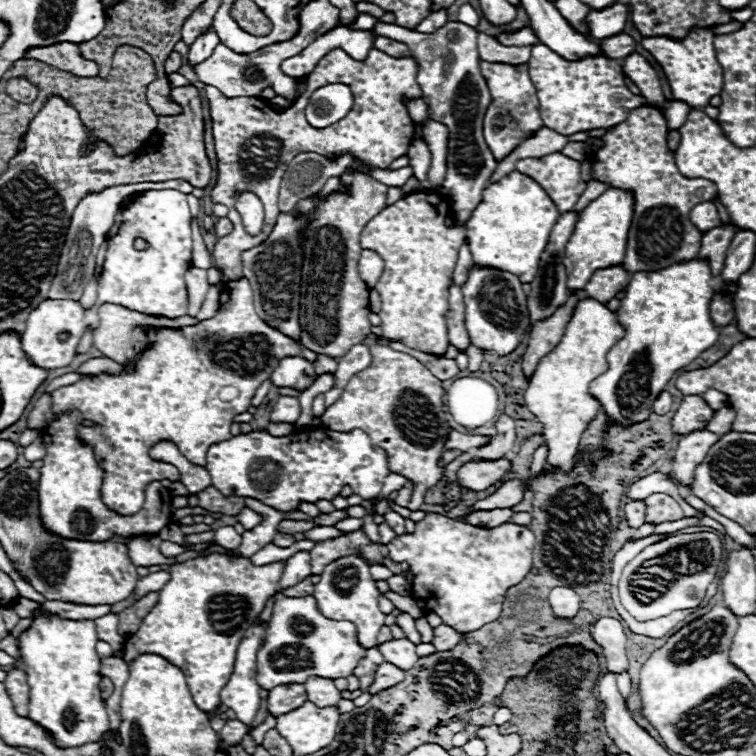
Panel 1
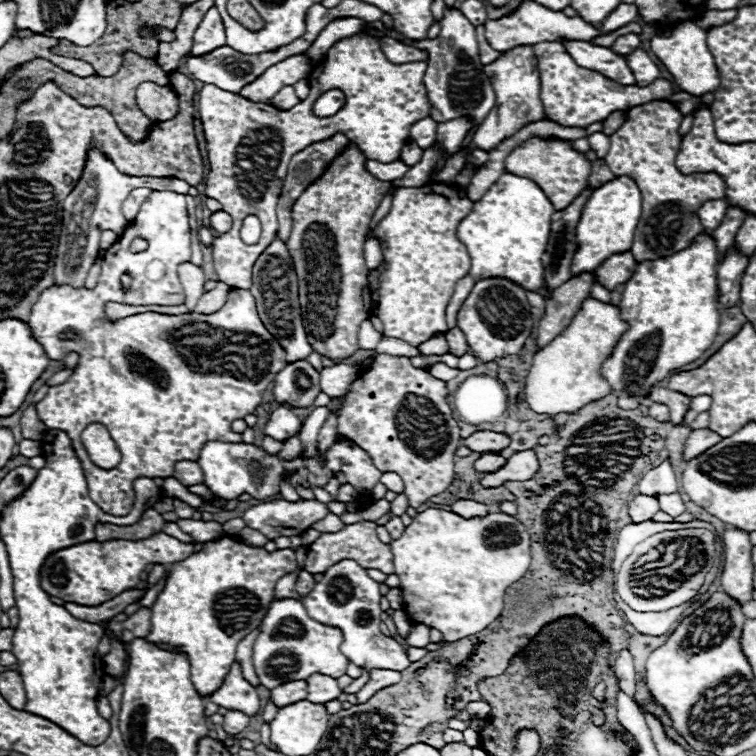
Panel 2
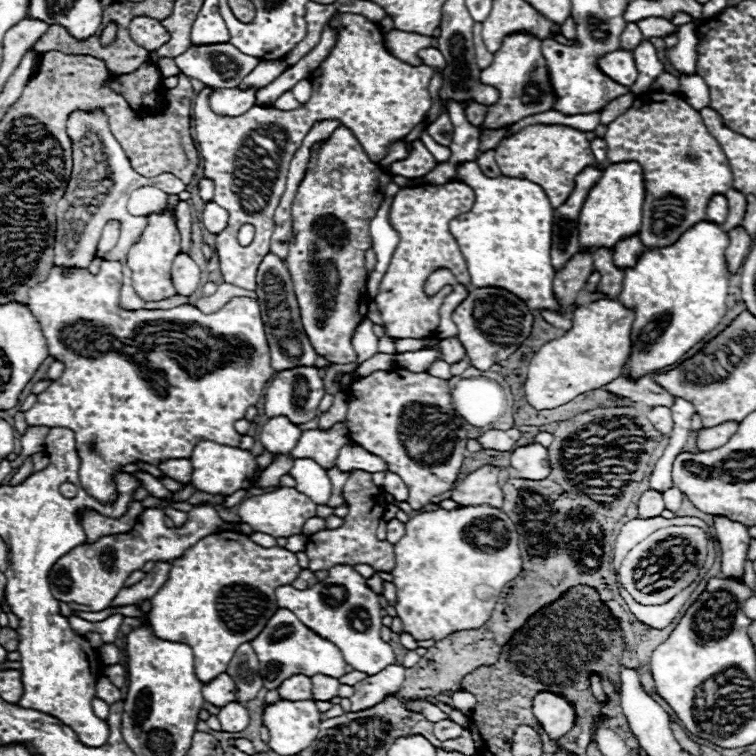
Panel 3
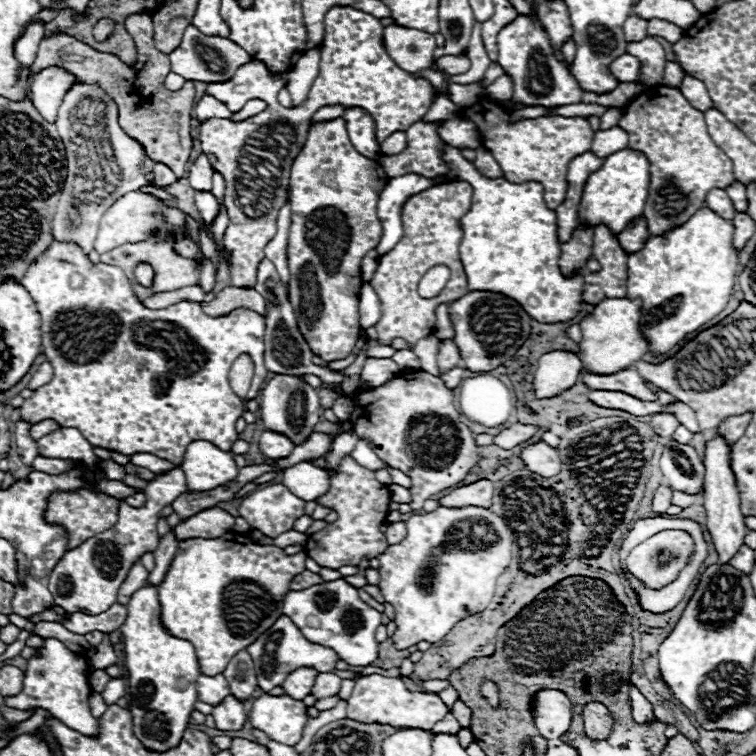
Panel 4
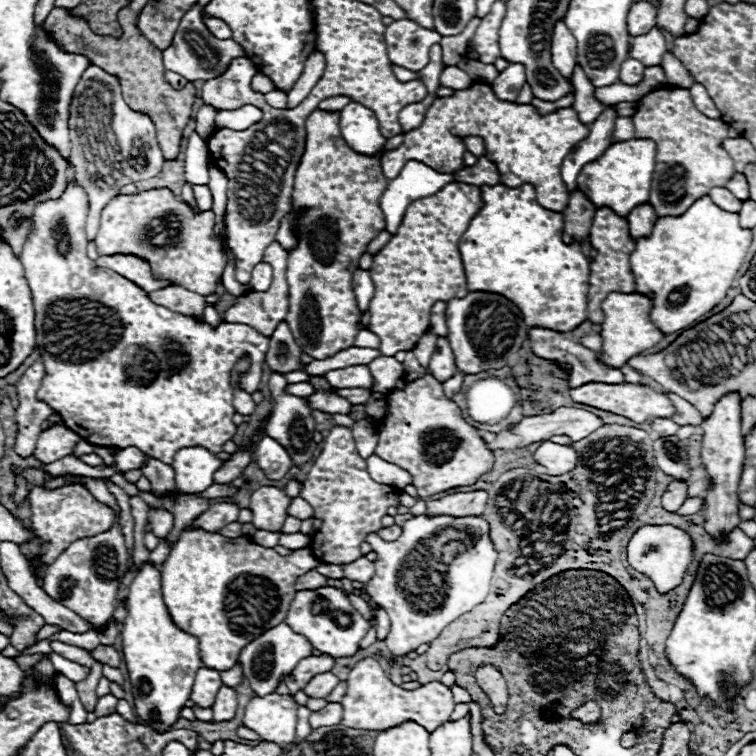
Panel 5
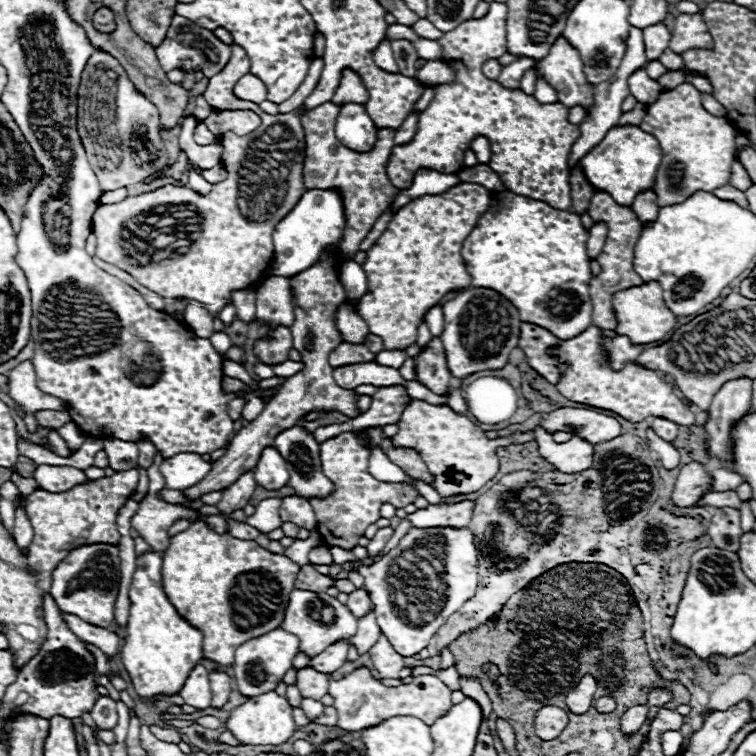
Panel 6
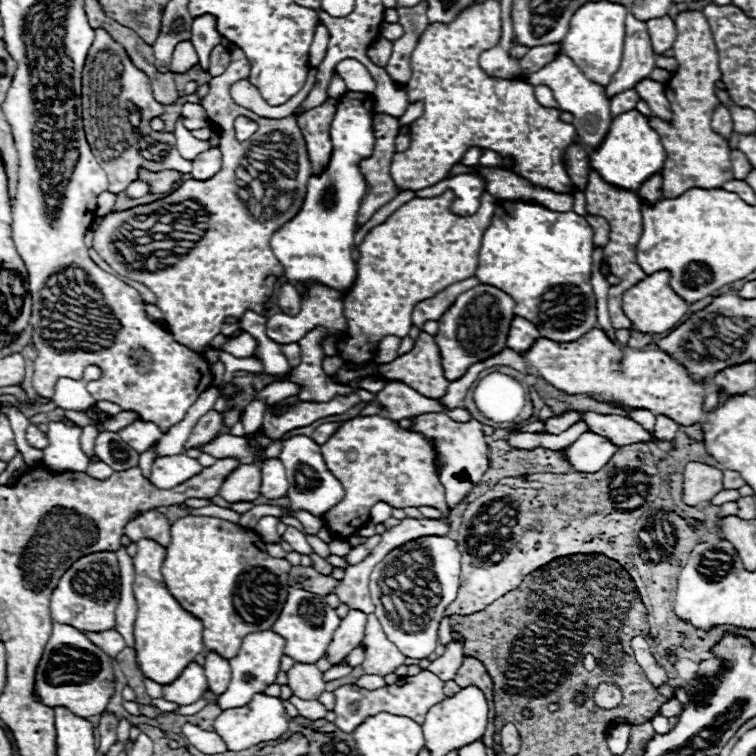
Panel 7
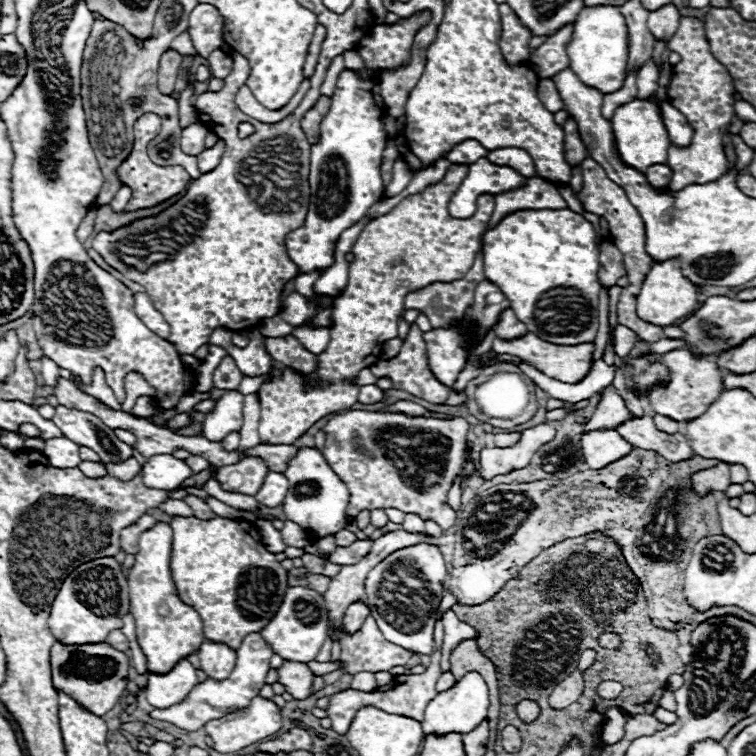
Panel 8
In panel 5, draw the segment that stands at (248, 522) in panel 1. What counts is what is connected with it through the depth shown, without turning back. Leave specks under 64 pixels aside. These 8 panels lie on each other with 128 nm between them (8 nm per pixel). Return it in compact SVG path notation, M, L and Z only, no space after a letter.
M262 486L250 496L248 510L252 512L252 524L258 530L282 532L282 524L288 518L292 498L286 496L284 488Z

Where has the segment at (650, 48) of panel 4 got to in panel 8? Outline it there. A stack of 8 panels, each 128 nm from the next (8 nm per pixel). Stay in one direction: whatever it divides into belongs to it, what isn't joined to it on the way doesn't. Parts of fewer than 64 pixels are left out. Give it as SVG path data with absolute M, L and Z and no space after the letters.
M666 4L658 12L650 12L648 16L648 28L656 40L668 42L676 34L678 26L680 26L680 12L672 4Z

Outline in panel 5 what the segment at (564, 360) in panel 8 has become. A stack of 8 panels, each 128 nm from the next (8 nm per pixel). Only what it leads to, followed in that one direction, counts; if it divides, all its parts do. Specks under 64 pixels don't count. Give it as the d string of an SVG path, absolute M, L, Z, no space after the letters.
M584 384L580 388L574 388L572 392L572 398L574 402L580 402L580 404L588 404L588 406L594 406L594 408L600 408L600 410L606 410L606 412L614 412L614 414L620 414L620 416L626 416L634 422L644 422L648 418L670 418L674 414L674 406L670 404L668 396L664 392L658 392L650 386L644 386L644 384Z

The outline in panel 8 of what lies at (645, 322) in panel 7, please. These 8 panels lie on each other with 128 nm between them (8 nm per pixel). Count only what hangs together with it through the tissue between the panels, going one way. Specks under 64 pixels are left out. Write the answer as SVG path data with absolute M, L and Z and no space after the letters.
M666 260L662 264L654 264L652 270L648 272L646 280L642 282L638 302L636 302L636 312L640 320L646 320L650 324L658 326L668 326L696 310L698 304L698 292L700 288L692 286L680 272L680 262L678 260Z

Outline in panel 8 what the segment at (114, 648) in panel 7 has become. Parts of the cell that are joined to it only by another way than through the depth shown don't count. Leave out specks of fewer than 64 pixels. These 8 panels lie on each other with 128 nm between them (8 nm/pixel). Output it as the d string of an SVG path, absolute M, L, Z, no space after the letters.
M118 630L118 632L110 632L106 644L110 644L112 648L118 648L118 650L122 650L122 652L128 650L128 640L126 640L126 636L124 636L120 630Z

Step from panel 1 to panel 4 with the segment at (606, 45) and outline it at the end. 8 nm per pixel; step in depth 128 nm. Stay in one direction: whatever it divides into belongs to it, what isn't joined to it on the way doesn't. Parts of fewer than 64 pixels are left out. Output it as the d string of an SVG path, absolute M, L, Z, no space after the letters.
M628 16L628 20L624 22L624 36L628 42L638 42L642 38L646 38L646 26L648 26L648 20L644 18L638 18L638 16Z

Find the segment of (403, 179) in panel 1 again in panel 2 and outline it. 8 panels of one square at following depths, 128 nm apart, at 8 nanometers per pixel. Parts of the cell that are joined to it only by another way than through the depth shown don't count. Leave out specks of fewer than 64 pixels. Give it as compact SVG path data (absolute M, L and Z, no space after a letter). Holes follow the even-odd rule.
M342 134L332 136L326 142L318 142L308 146L306 150L298 152L288 166L288 174L284 178L284 186L282 186L282 194L278 198L278 234L280 238L286 242L292 230L292 204L294 200L300 198L300 194L306 190L306 186L314 180L318 180L324 170L334 162L334 158L338 154L344 152L348 144L348 138ZM367 159L366 170L379 180L394 182L394 180L400 180L400 178L408 172L408 166L402 164L400 160L384 164L375 160Z

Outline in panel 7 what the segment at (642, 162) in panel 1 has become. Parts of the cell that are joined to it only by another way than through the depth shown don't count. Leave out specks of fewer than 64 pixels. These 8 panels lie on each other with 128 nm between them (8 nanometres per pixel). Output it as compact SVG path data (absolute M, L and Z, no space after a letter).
M680 12L674 20L676 40L674 58L678 60L676 76L666 84L666 98L670 102L672 120L666 122L658 116L648 116L650 128L662 136L666 148L666 164L662 168L662 194L664 198L678 198L690 188L720 188L732 178L730 170L730 140L724 140L712 130L710 118L718 106L714 86L720 80L718 50L712 38L712 30L702 12Z

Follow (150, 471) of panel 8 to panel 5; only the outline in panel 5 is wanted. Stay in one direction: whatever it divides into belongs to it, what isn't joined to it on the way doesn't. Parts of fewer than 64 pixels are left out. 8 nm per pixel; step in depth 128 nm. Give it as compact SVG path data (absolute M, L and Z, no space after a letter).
M202 446L182 448L174 456L174 472L176 472L176 488L178 492L196 494L204 492L214 484L214 472L222 468L222 460L208 452Z

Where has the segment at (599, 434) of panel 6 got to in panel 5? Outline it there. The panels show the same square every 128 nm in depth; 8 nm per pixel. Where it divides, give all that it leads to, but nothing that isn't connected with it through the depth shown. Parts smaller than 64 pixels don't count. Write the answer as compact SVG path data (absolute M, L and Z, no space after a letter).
M558 408L558 410L552 412L552 414L522 418L518 424L512 424L512 426L508 428L508 432L520 436L520 448L522 448L522 446L528 446L528 444L538 442L538 440L548 440L548 438L554 436L554 434L564 434L564 436L568 436L568 438L572 438L572 440L580 440L580 438L588 436L590 432L594 432L596 428L600 428L602 424L604 424L604 422L602 422L598 416L594 416L592 412L588 412L588 410L580 410L580 408Z

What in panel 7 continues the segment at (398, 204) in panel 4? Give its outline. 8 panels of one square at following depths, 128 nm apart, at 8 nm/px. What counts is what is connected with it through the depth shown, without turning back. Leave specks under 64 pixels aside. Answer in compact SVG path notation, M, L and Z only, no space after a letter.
M458 174L428 186L430 196L438 196L444 190L452 190L456 196L452 202L452 210L460 216L470 216L478 210L478 198L486 190L486 186L478 176L472 176L472 174Z

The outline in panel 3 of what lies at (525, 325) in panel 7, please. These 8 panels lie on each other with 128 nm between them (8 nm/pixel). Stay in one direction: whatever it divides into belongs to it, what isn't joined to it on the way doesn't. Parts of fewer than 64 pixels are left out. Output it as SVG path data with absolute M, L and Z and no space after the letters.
M618 376L614 382L610 382L606 386L608 392L628 398L634 404L642 404L648 408L654 408L656 404L666 404L666 408L672 408L674 404L674 396L670 392L666 392L660 384L656 384L652 380L652 376L644 376L640 380L628 380L626 376Z

